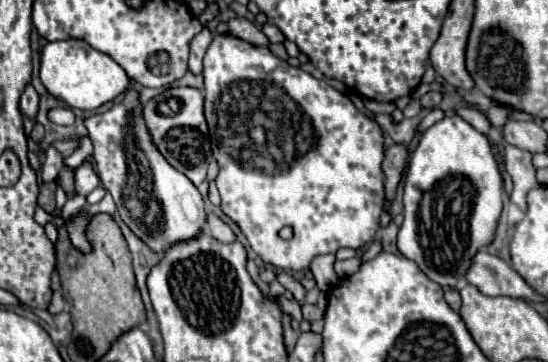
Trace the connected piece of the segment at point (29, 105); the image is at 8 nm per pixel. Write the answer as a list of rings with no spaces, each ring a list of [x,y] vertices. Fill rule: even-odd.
[[[26,85],[24,93],[22,93],[22,99],[20,99],[20,107],[22,107],[22,111],[30,119],[36,117],[36,111],[38,111],[38,93],[36,93],[36,89],[32,85]]]

